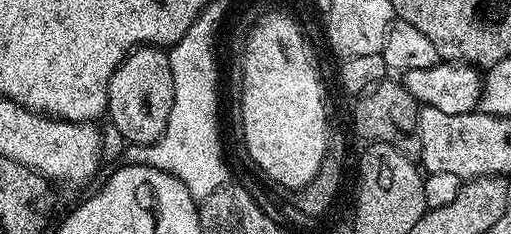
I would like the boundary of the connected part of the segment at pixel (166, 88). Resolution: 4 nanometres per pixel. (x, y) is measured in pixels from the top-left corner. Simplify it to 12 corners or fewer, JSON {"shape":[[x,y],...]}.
{"shape":[[139,46],[108,86],[127,145],[151,144],[172,114],[169,55]]}

